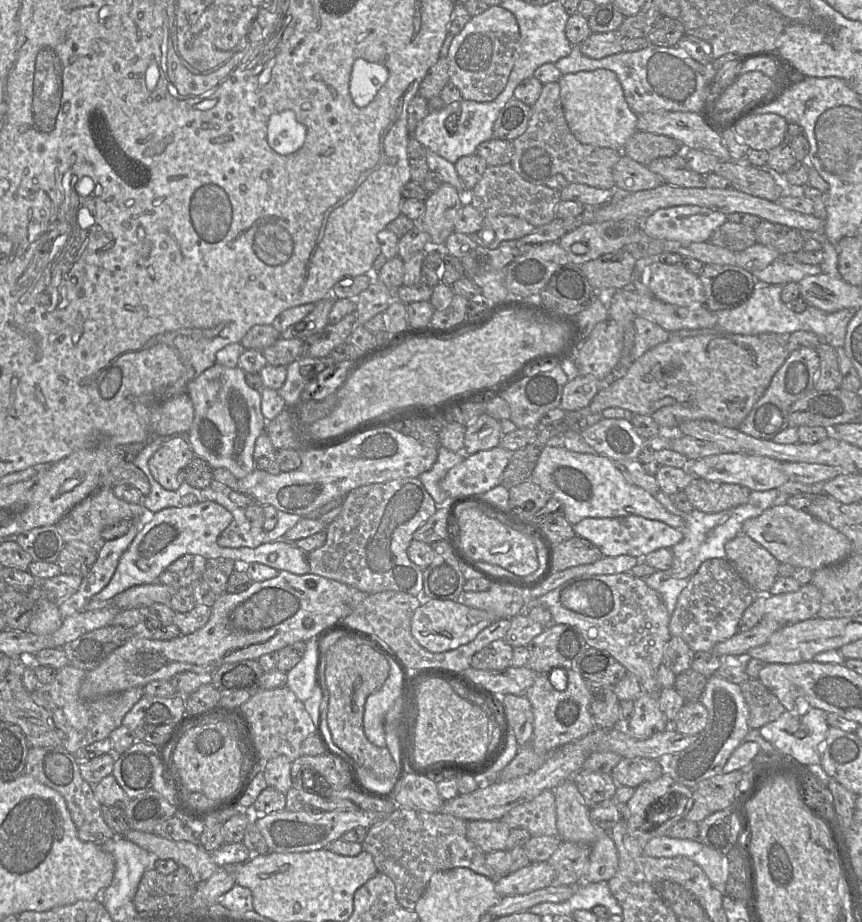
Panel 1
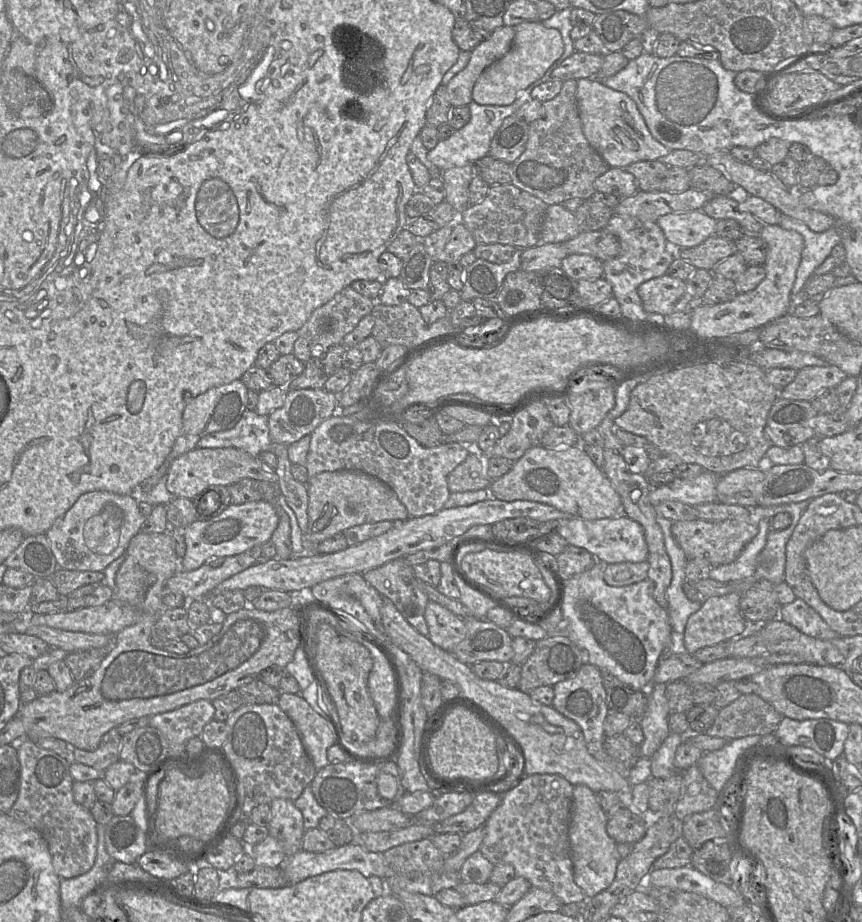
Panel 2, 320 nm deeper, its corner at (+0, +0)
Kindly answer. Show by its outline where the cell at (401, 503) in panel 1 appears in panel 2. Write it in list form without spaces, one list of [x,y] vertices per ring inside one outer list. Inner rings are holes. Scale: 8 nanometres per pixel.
[[[405,557],[389,561],[362,575],[384,598],[393,602],[411,626],[420,634],[428,635],[424,612],[429,599],[417,588],[413,566]]]

